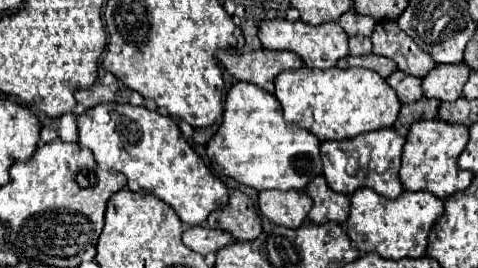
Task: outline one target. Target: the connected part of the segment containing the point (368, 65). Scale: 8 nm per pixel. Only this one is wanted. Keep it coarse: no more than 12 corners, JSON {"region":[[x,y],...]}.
{"region":[[379,55],[345,57],[347,67],[365,67],[389,77],[397,65]]}

